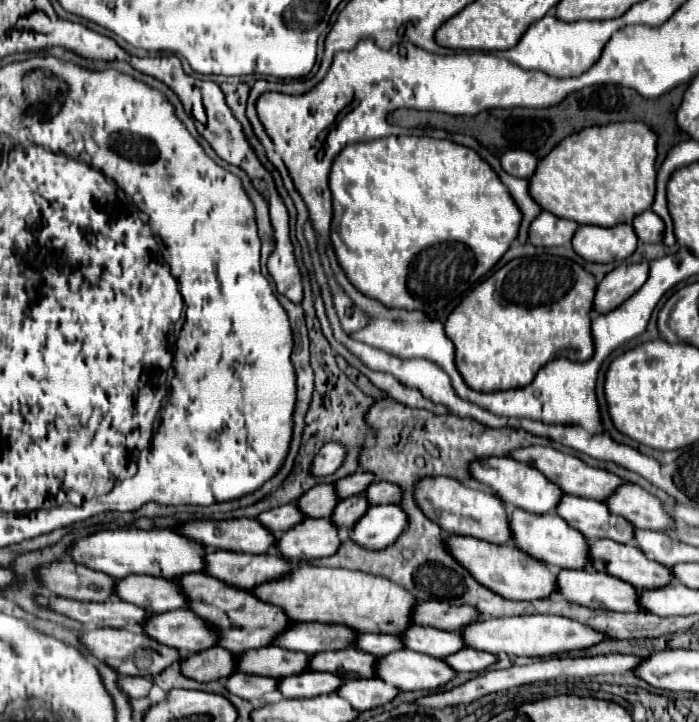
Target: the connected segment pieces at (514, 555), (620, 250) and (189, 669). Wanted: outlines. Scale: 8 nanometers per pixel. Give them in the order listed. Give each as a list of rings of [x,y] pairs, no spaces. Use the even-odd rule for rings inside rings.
[[[444,535],[442,541],[446,551],[456,559],[456,563],[460,563],[480,585],[488,587],[490,591],[498,593],[504,599],[534,601],[548,597],[550,593],[556,591],[556,575],[538,559],[520,553],[520,549],[512,543],[512,540],[496,545],[468,535]]]
[[[584,225],[574,231],[572,249],[590,263],[614,263],[626,259],[636,249],[636,233],[632,225],[592,227]]]
[[[210,647],[200,653],[182,657],[180,673],[184,677],[200,681],[200,683],[218,681],[236,671],[236,665],[232,663],[232,659],[234,659],[234,655],[230,651],[224,651],[222,647]]]

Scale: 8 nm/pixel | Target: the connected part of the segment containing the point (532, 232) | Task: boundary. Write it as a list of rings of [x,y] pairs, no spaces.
[[[540,211],[530,223],[528,241],[536,247],[568,245],[568,235],[572,235],[572,227],[576,225],[578,223],[568,223],[568,219],[556,219],[556,215],[548,215],[548,211]]]

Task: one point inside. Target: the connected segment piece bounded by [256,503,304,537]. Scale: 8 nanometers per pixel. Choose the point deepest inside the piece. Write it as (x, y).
(278, 520)

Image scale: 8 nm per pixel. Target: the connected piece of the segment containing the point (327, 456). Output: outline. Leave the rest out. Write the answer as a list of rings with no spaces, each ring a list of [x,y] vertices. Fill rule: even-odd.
[[[326,443],[318,455],[314,457],[312,461],[312,467],[310,467],[310,473],[314,477],[326,477],[326,475],[332,475],[340,465],[342,465],[342,459],[344,459],[344,447],[336,447],[336,443]]]

